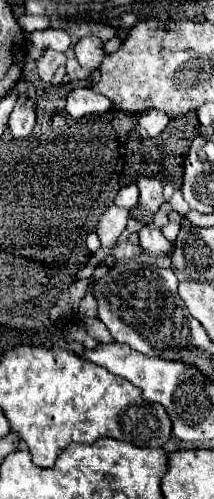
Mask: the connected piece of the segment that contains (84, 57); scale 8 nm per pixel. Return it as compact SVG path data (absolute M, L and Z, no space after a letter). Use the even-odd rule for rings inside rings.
M84 36L78 40L78 44L74 46L76 58L80 62L82 68L86 70L98 70L102 66L104 60L104 42L98 36Z

